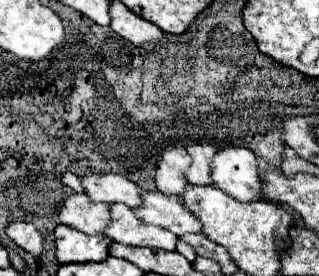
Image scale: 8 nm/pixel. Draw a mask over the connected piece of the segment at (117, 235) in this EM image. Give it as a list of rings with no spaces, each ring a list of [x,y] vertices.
[[[112,204],[112,222],[104,234],[118,244],[124,246],[148,246],[148,248],[162,248],[162,250],[176,250],[176,236],[164,228],[142,224],[132,208],[124,204]]]

